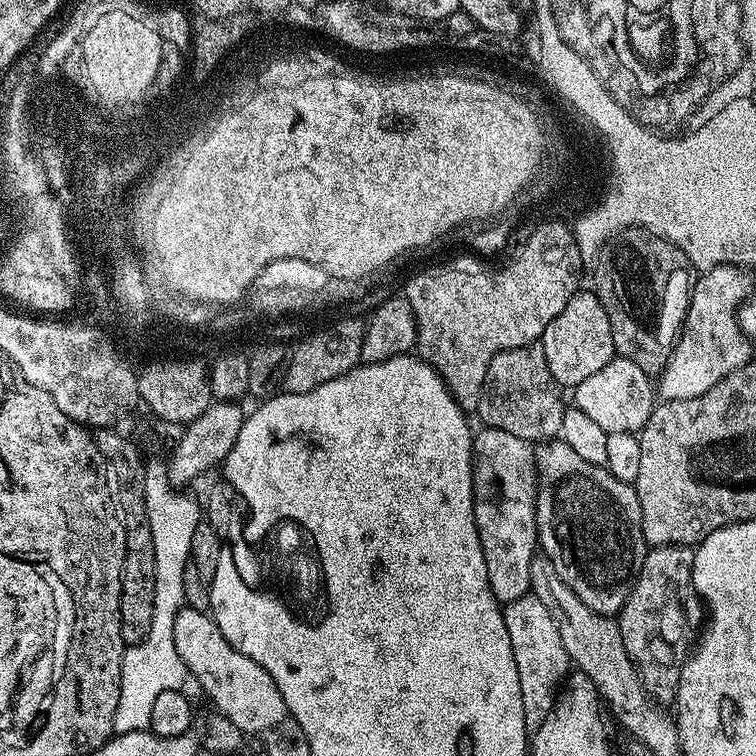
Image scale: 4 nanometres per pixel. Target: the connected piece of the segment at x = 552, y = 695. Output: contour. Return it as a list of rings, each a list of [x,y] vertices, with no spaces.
[[[531,594],[514,598],[514,602],[503,605],[506,634],[510,634],[510,650],[514,652],[514,666],[518,666],[518,683],[522,688],[522,710],[524,711],[525,728],[534,733],[546,714],[556,704],[562,685],[570,675],[570,661],[566,646],[562,646],[562,634],[558,634],[558,622],[550,618],[550,610]]]

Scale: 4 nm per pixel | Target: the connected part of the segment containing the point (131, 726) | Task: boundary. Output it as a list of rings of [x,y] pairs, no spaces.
[[[152,470],[144,473],[146,514],[150,518],[150,538],[154,538],[154,620],[141,644],[125,647],[118,710],[114,710],[113,733],[148,732],[154,701],[162,690],[183,689],[186,669],[174,646],[174,618],[185,605],[182,574],[190,563],[190,541],[202,522],[202,504],[192,496],[179,496],[167,475]]]

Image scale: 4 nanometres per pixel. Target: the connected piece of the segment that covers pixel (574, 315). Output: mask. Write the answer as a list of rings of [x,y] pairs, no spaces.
[[[578,290],[562,306],[562,314],[546,326],[539,338],[540,348],[546,354],[546,366],[550,366],[550,374],[554,382],[564,390],[575,390],[590,374],[595,374],[616,356],[614,334],[610,334],[610,318],[606,318],[606,310],[597,298],[595,291]]]

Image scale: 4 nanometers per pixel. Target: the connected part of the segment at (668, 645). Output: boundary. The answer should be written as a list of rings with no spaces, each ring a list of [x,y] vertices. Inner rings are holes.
[[[662,544],[649,547],[648,553],[644,555],[642,570],[636,575],[636,581],[626,598],[623,610],[618,613],[618,623],[622,642],[626,646],[626,654],[630,654],[646,694],[661,706],[675,705],[684,661],[690,655],[688,643],[692,640],[691,616],[696,604],[698,605],[696,588],[692,584],[692,567],[695,557],[695,551],[686,544]]]

